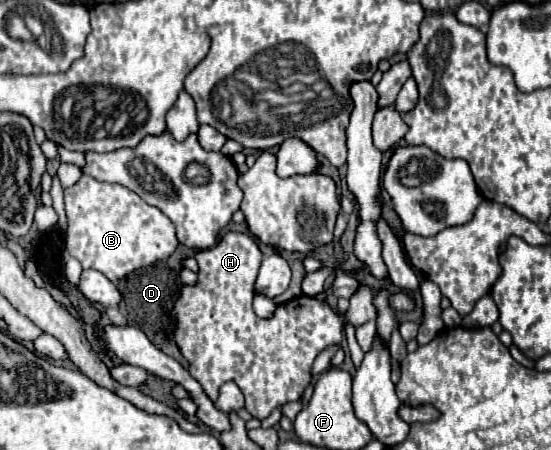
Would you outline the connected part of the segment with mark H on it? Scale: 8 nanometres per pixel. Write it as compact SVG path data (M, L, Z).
M228 232L214 248L200 250L196 254L196 260L200 264L198 284L184 286L174 306L174 316L176 316L174 340L178 342L184 358L190 364L192 378L196 378L202 384L204 394L210 400L218 398L218 390L224 382L234 380L246 396L246 410L258 420L264 420L274 408L280 408L286 402L300 400L302 392L312 384L314 358L324 348L332 344L340 344L344 322L346 322L344 316L354 316L354 326L374 320L374 304L370 304L370 300L374 298L374 290L364 286L352 296L352 304L346 312L334 310L328 302L322 302L318 298L298 296L278 306L272 318L266 318L266 320L258 318L252 310L252 298L254 298L254 280L262 262L262 252L258 244L246 234Z

